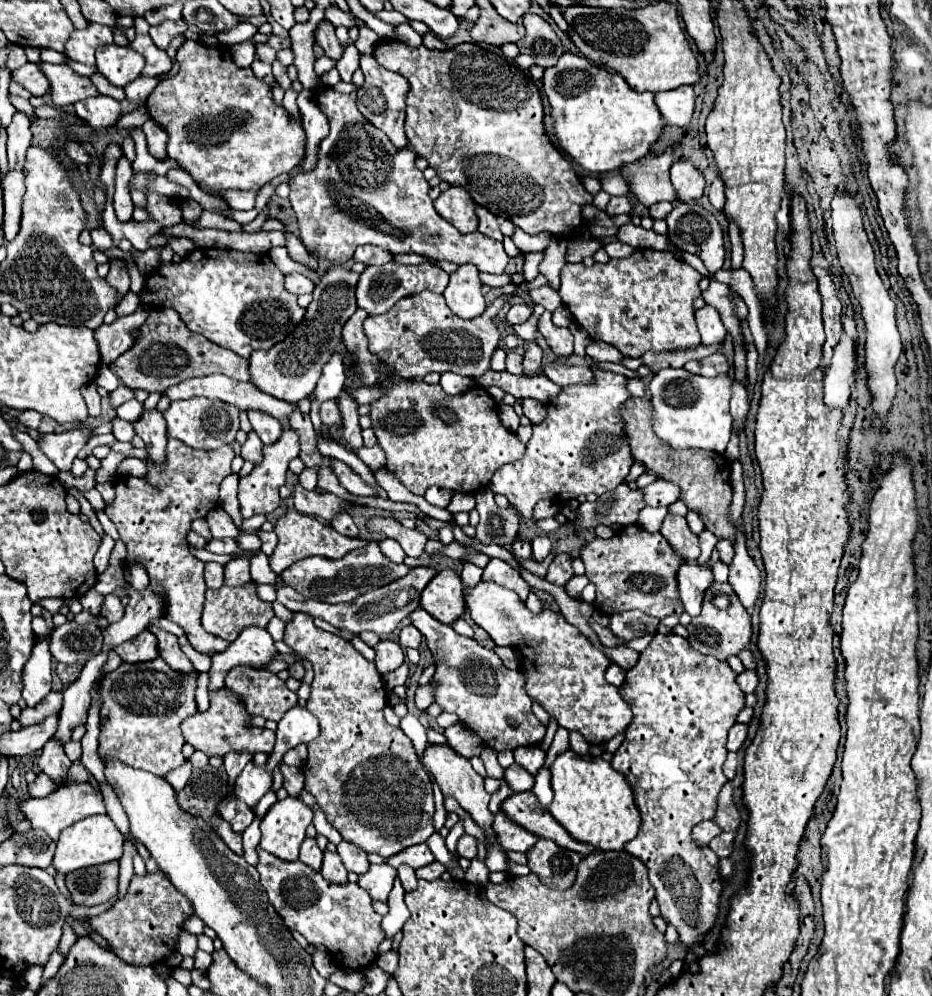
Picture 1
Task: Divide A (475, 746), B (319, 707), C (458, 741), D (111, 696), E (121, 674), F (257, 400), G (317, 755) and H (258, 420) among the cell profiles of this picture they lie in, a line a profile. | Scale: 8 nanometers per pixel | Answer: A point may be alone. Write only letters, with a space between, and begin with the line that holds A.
A C
B G
D E
F
H

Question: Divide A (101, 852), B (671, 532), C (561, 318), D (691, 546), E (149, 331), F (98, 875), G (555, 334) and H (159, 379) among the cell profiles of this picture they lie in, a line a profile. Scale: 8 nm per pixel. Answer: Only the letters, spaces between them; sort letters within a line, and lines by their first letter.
A
B D
C
E H
F
G

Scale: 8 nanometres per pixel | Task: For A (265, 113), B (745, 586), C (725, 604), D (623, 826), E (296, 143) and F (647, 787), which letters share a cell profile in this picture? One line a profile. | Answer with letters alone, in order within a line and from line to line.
A E
B
C
D
F

